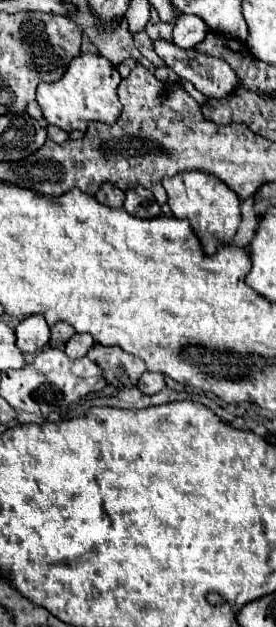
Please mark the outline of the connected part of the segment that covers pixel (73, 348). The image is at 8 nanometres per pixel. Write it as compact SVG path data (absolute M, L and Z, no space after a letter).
M74 334L68 342L66 342L66 356L72 360L78 360L82 356L88 354L88 350L94 346L94 340L90 334Z

